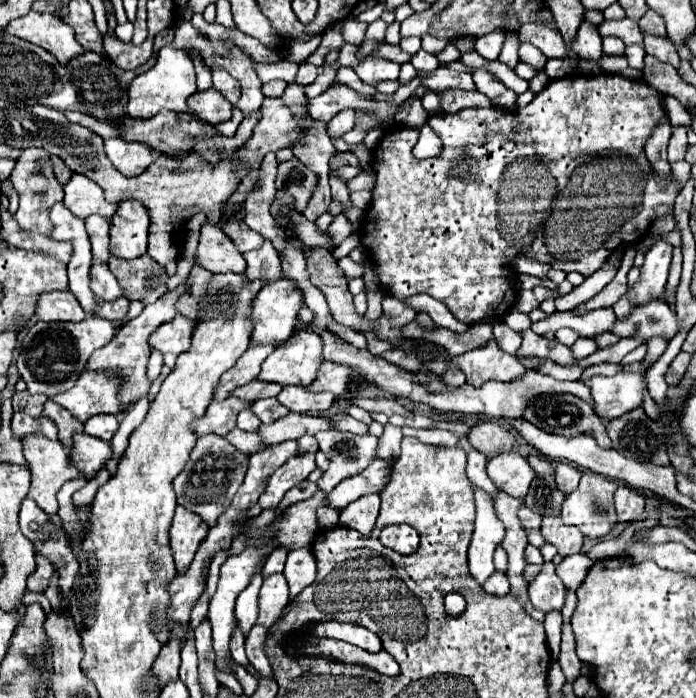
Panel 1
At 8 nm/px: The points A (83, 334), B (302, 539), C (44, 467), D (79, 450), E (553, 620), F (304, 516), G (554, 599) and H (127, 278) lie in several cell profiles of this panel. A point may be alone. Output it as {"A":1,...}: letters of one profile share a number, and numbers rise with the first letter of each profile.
{"A":1,"B":2,"C":3,"D":4,"E":5,"F":2,"G":6,"H":7}

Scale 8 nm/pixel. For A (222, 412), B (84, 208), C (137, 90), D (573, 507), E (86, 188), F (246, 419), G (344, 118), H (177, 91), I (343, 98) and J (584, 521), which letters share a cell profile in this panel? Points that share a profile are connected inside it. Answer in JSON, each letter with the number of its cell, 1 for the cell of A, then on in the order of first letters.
{"A":1,"B":2,"C":3,"D":4,"E":2,"F":5,"G":6,"H":3,"I":7,"J":4}

